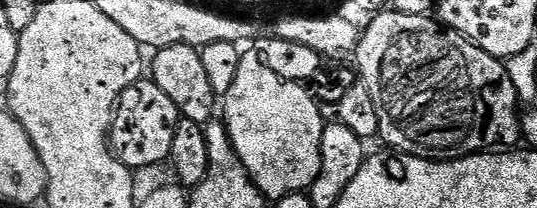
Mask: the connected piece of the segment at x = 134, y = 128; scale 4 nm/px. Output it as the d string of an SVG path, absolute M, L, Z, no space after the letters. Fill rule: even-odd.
M150 77L141 78L119 95L109 136L111 152L132 169L155 167L158 163L166 164L171 157L173 137L177 133L180 118L177 105L169 101L168 95L157 89Z

